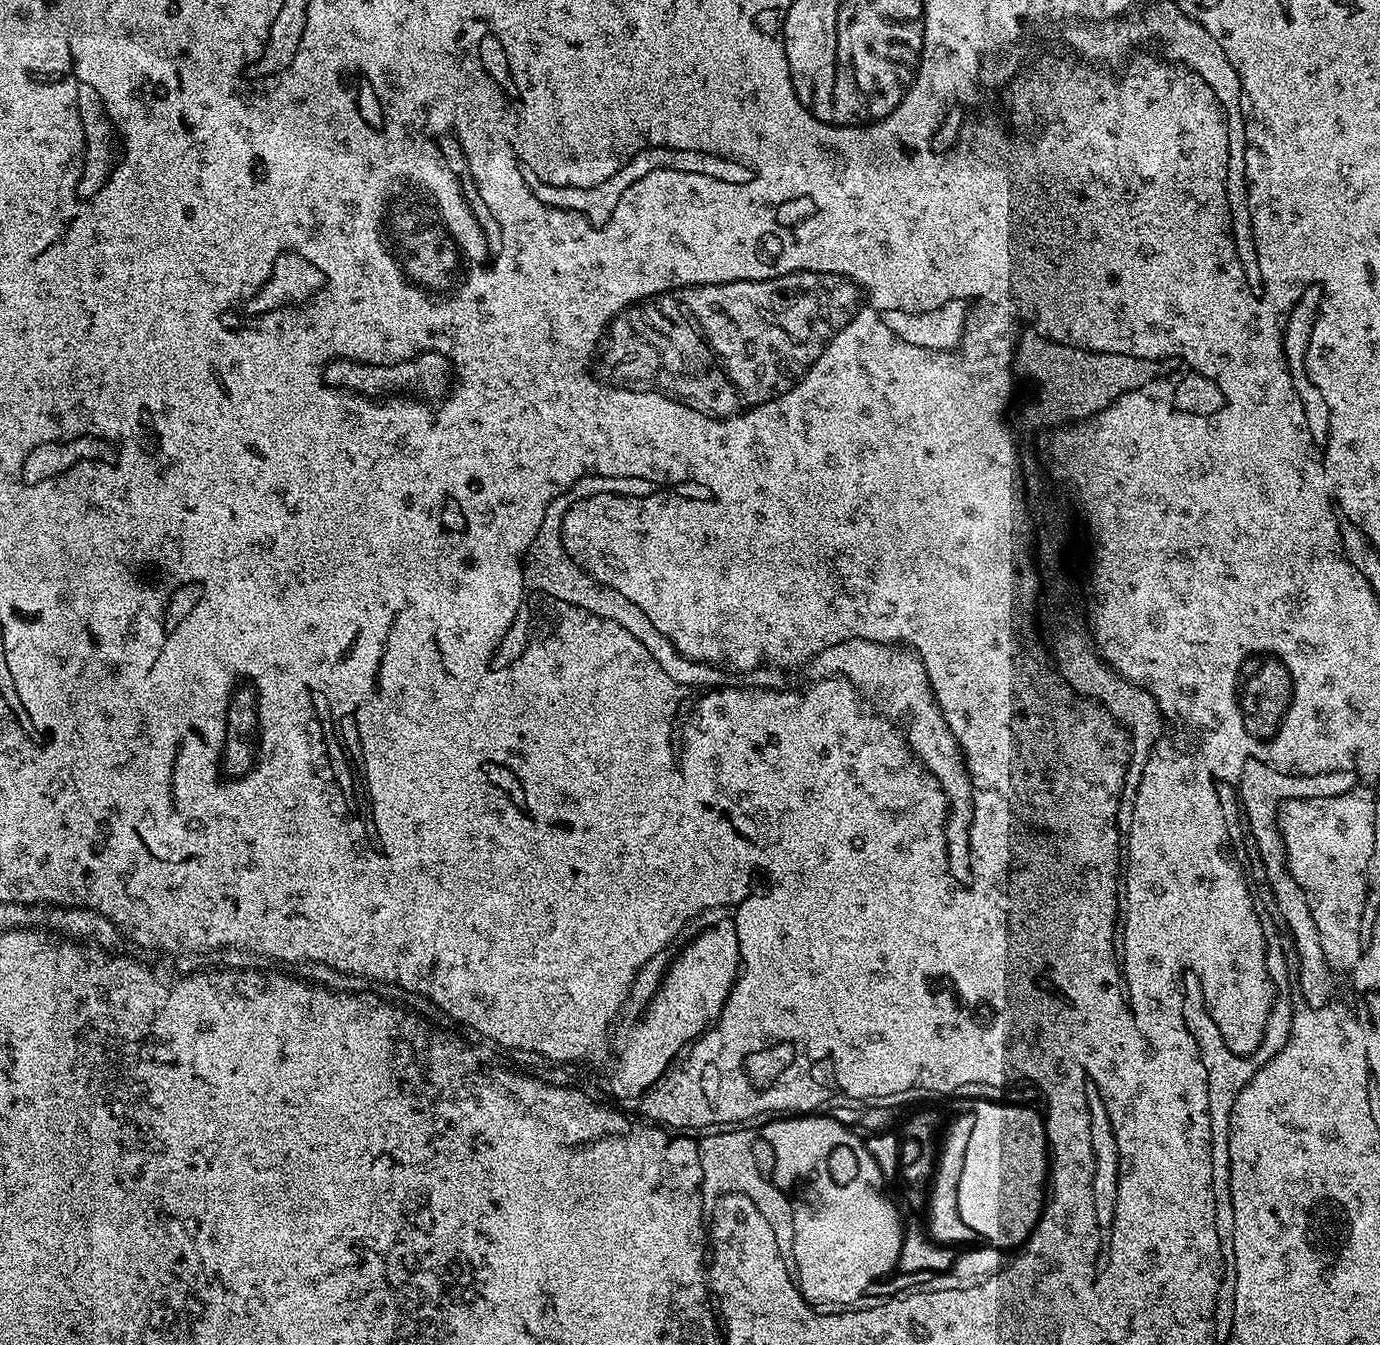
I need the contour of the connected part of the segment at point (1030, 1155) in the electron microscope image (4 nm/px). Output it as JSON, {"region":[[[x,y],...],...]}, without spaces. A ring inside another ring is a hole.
{"region":[[[976,1106],[971,1109],[976,1116],[976,1136],[971,1136],[970,1142],[964,1146],[964,1161],[962,1174],[958,1178],[958,1214],[960,1224],[968,1227],[976,1236],[981,1236],[981,1241],[987,1242],[991,1247],[1001,1250],[1016,1250],[1031,1236],[1040,1221],[1041,1211],[1046,1203],[1046,1173],[1050,1168],[1050,1149],[1046,1143],[1046,1124],[1041,1116],[1032,1112],[1020,1112],[1011,1106]]]}

